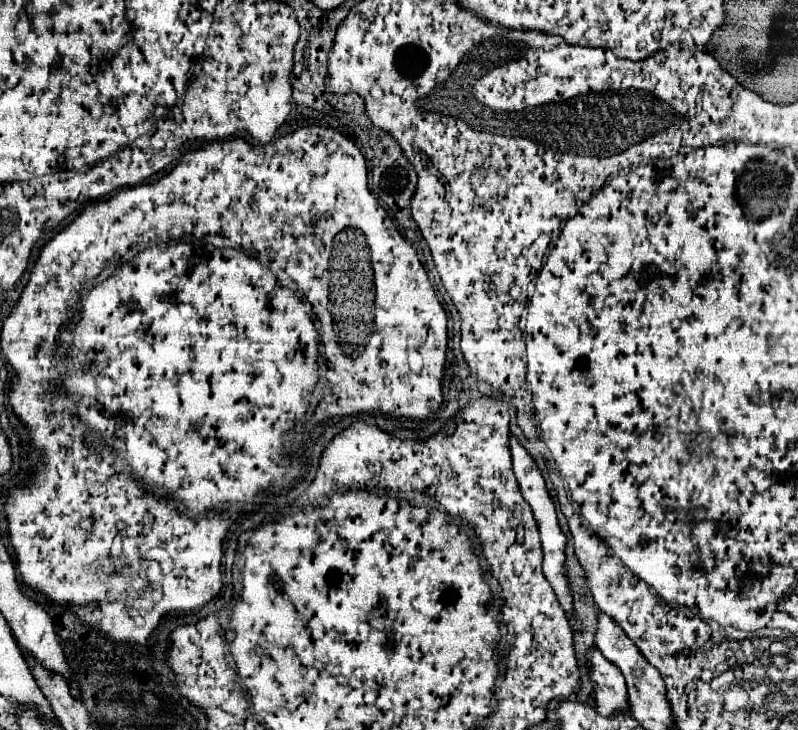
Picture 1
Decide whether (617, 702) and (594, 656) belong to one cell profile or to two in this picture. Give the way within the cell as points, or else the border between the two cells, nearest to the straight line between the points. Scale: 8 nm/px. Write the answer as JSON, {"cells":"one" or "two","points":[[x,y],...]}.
{"cells":"one","points":[[621,692]]}

